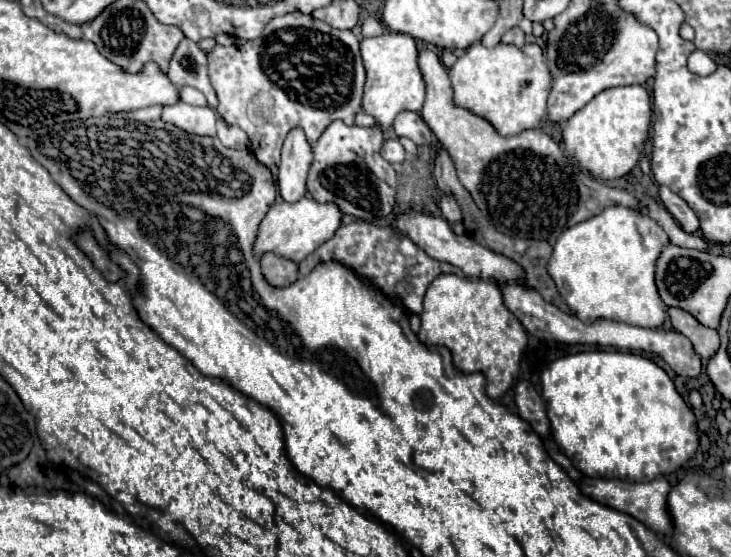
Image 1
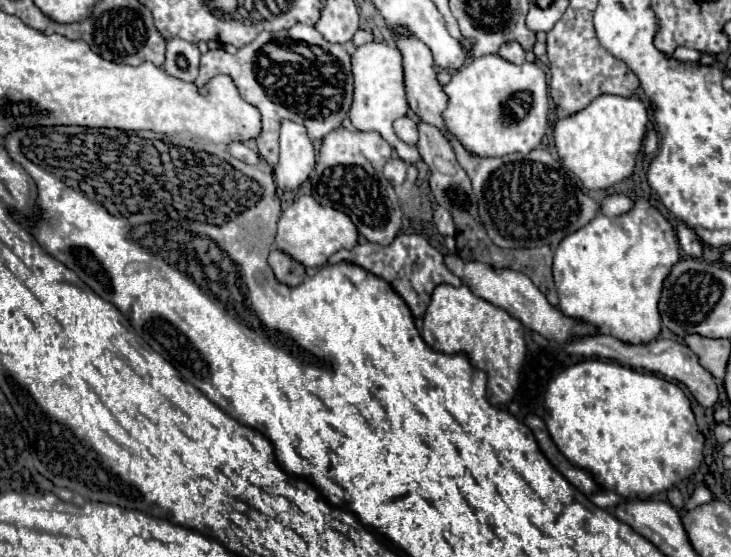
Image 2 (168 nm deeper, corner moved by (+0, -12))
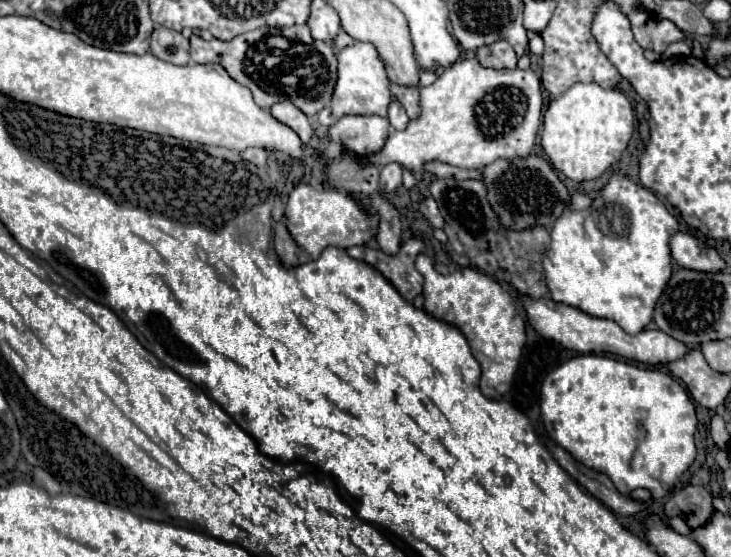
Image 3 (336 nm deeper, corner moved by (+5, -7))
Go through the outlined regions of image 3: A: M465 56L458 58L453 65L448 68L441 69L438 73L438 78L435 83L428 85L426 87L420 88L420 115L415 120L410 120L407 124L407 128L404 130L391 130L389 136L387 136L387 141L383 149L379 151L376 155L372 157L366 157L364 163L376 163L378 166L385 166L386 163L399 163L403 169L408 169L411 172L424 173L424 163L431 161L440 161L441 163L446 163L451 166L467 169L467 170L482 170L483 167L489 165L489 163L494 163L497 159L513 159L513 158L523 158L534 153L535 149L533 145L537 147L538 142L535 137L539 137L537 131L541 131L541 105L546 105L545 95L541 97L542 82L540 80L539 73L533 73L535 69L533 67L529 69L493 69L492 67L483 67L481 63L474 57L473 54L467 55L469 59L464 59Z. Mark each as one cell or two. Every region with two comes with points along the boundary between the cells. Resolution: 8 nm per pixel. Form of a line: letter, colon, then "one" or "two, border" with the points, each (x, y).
A: one

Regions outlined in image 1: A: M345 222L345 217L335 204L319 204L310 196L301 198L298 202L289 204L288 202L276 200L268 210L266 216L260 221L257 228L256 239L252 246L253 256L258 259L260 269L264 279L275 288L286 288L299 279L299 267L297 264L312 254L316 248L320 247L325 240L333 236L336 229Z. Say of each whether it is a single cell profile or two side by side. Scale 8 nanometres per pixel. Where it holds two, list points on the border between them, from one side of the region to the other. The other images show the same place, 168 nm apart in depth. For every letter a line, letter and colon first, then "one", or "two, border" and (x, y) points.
A: two, border (258, 259), (264, 253), (270, 252), (290, 259), (296, 265)

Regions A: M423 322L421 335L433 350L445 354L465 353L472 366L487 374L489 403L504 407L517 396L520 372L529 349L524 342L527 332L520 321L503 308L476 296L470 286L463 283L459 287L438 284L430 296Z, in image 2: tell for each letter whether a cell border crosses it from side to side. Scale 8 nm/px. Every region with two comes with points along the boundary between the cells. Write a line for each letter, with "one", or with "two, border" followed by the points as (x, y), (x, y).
A: one

